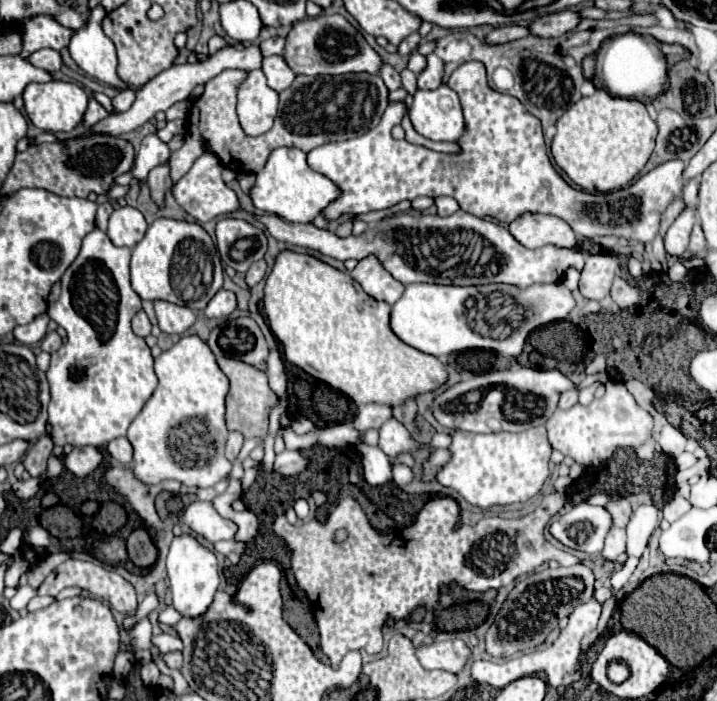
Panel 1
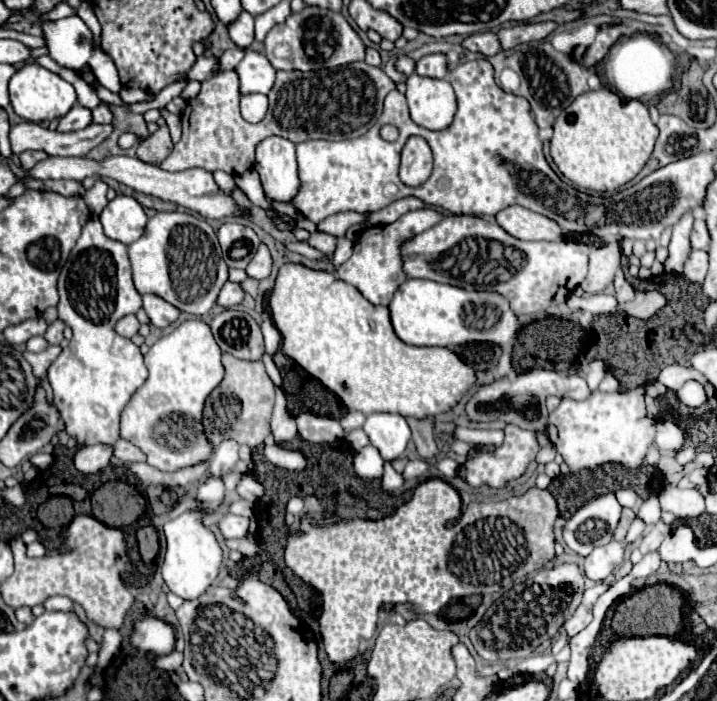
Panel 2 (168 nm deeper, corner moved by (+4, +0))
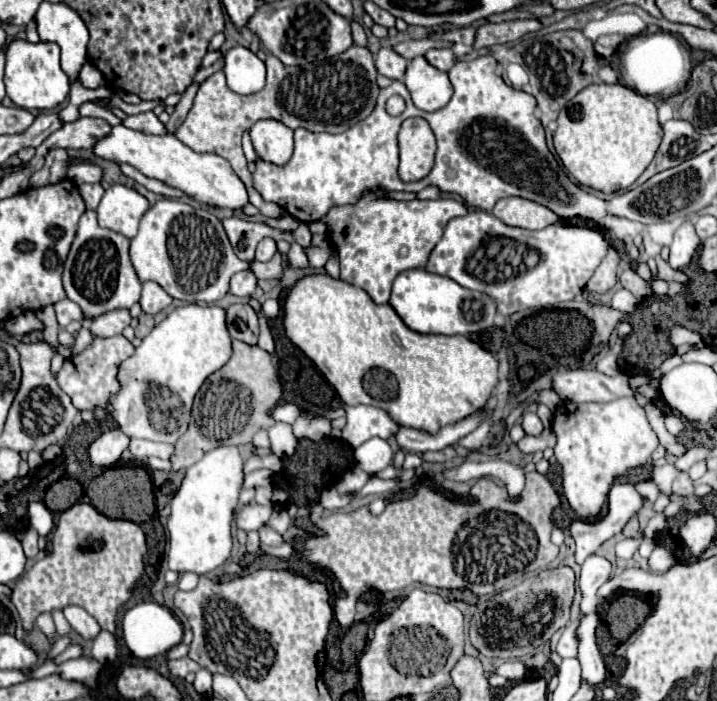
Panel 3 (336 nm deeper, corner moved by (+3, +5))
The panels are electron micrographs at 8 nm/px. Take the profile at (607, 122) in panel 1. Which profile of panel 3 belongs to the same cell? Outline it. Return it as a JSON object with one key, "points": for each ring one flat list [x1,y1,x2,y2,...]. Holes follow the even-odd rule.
{"points":[[591,84,559,112,555,150,569,179,582,187,613,194,629,188,651,164,663,138,657,106,623,84]]}

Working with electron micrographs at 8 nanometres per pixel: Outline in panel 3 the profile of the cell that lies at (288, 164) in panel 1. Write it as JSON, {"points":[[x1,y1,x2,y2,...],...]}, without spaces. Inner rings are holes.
{"points":[[257,120,251,126,255,152,273,164,285,164,293,152,293,130,279,120]]}

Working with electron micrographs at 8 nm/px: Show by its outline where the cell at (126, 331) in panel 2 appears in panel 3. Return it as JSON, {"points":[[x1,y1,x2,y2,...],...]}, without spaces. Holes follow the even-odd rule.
{"points":[[111,310,111,312,105,312,105,314,101,314,101,316,83,320,85,328,87,328,89,332,93,332,95,336,99,336,99,338,111,338,111,336,121,334,121,330,123,330,129,322,131,322,129,310]]}

